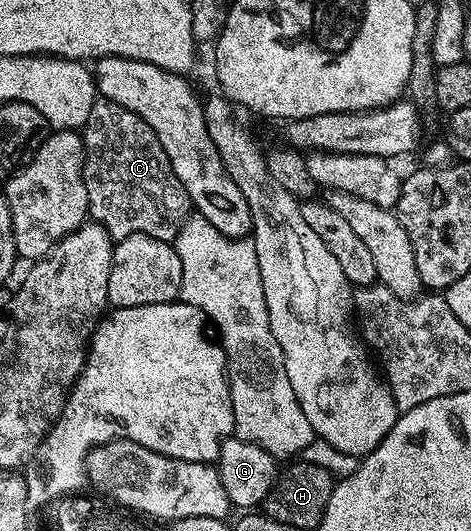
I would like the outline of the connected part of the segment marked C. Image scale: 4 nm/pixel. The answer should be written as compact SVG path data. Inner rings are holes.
M99 96L90 109L82 130L84 139L83 181L86 183L89 216L100 224L114 241L132 234L150 235L154 239L173 242L192 213L189 192L173 173L169 156L162 148L157 133L134 111L129 111L113 100Z

